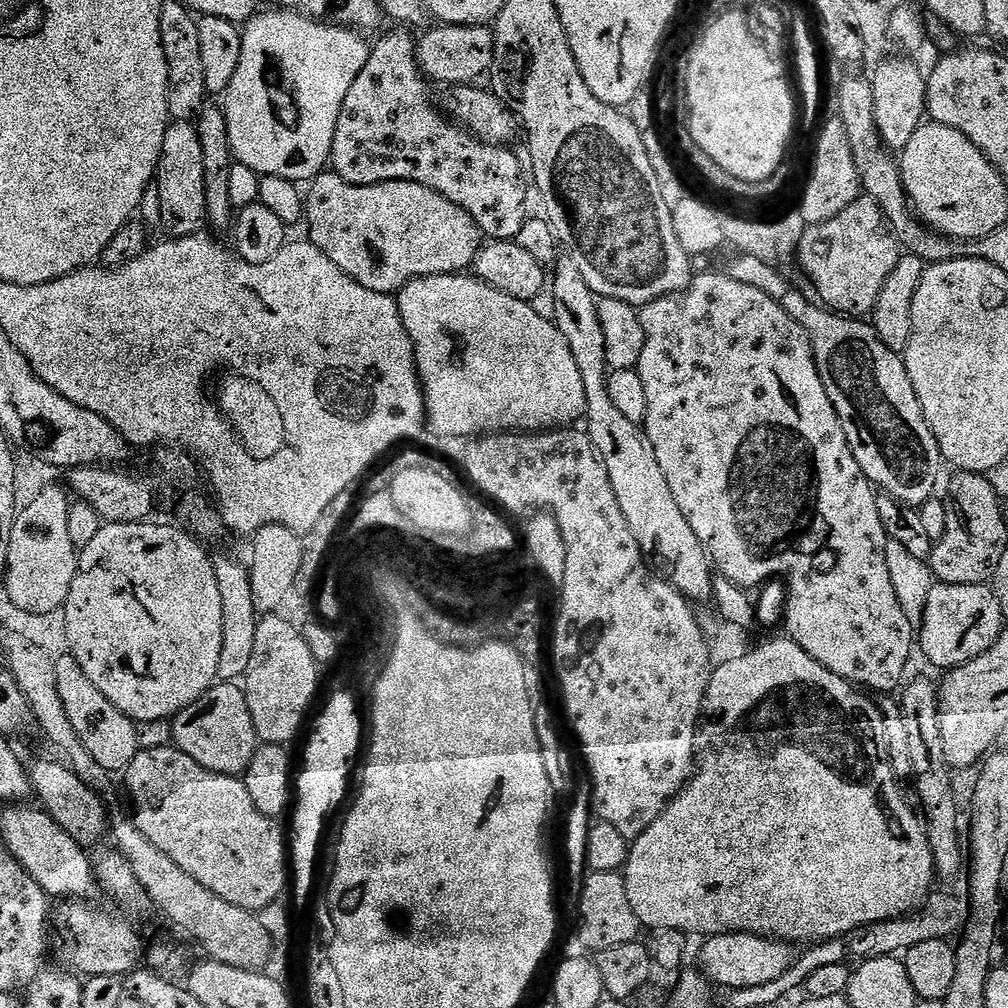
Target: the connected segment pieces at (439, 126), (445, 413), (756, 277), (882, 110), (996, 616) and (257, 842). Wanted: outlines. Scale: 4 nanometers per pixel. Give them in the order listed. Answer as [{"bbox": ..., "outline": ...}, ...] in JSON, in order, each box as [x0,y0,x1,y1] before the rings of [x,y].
[{"bbox":[331,27,529,241],"outline":[[[407,27],[394,28],[396,29],[386,33],[377,44],[371,45],[366,66],[362,66],[362,74],[354,78],[354,86],[350,86],[346,102],[342,102],[334,130],[331,167],[336,175],[354,186],[399,180],[426,186],[466,210],[466,214],[474,218],[481,233],[489,241],[515,241],[518,230],[522,230],[526,219],[524,211],[528,208],[529,185],[522,178],[521,167],[518,166],[513,149],[476,139],[459,124],[445,118],[437,105],[437,109],[432,105],[432,100],[428,97],[430,84],[420,70],[420,61],[416,55],[417,37],[411,36]]]},{"bbox":[398,274,588,438],"outline":[[[453,274],[450,276],[417,276],[398,293],[398,303],[402,322],[406,326],[406,334],[410,334],[410,342],[416,355],[416,372],[420,376],[420,389],[424,392],[424,411],[426,424],[440,436],[464,436],[463,438],[479,438],[485,434],[535,434],[549,430],[559,430],[565,426],[575,425],[576,419],[583,417],[588,410],[586,390],[582,390],[582,374],[574,363],[574,354],[570,354],[570,346],[566,338],[556,329],[553,321],[546,321],[539,314],[534,314],[531,303],[527,300],[510,298],[510,294],[502,294],[489,284],[477,280],[472,274]]]},{"bbox":[722,252,940,506],"outline":[[[746,252],[732,255],[734,256],[722,265],[724,275],[734,278],[734,282],[746,282],[746,286],[754,286],[754,290],[762,290],[762,294],[774,298],[774,302],[778,302],[778,306],[782,306],[782,310],[786,310],[786,314],[794,318],[794,322],[798,322],[808,331],[808,337],[812,339],[814,362],[822,378],[822,386],[826,386],[826,398],[834,402],[834,410],[842,422],[842,430],[846,430],[846,442],[854,454],[854,462],[862,466],[862,474],[866,474],[866,478],[881,493],[907,504],[919,506],[933,499],[937,495],[936,483],[940,480],[940,447],[922,414],[918,394],[914,394],[914,386],[910,382],[910,374],[901,353],[890,351],[878,338],[871,323],[833,312],[811,295],[808,297],[806,293],[799,292],[775,268],[773,261],[756,258],[754,254]]]},{"bbox":[870,54,928,150],"outline":[[[896,54],[893,60],[882,61],[870,73],[870,79],[874,94],[874,118],[878,122],[878,130],[885,149],[902,150],[926,120],[928,81],[925,69],[920,69],[912,58]]]},{"bbox":[918,583,1006,670],"outline":[[[933,583],[930,598],[926,598],[926,610],[922,622],[918,626],[918,648],[924,651],[924,656],[936,668],[951,670],[959,664],[970,662],[978,658],[1005,631],[1006,617],[1002,614],[1002,606],[998,602],[996,593],[987,583],[982,584],[941,584]]]},{"bbox":[126,746,290,913],"outline":[[[175,746],[167,748],[159,748],[158,750],[141,750],[137,752],[134,762],[130,762],[130,766],[126,770],[126,777],[128,776],[128,792],[132,795],[132,804],[136,807],[136,814],[134,813],[135,824],[154,844],[162,850],[163,854],[176,862],[182,870],[190,874],[190,877],[196,878],[202,886],[207,890],[213,891],[219,898],[225,899],[233,906],[241,907],[242,910],[250,911],[252,913],[260,913],[266,906],[277,903],[281,899],[280,895],[284,892],[284,883],[289,883],[290,880],[290,856],[286,851],[286,832],[279,828],[277,821],[273,817],[262,814],[262,810],[258,810],[258,806],[254,806],[254,798],[250,798],[250,790],[246,790],[243,779],[237,776],[224,776],[221,773],[208,772],[203,766],[192,757],[181,752]]]}]

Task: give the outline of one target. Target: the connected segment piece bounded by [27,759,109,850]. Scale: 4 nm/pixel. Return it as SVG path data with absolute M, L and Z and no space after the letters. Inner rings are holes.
M36 760L27 765L35 799L41 800L39 803L43 811L52 816L54 822L58 822L62 830L66 830L66 834L74 838L74 842L78 842L86 850L92 850L106 836L106 825L109 823L106 805L100 793L88 788L74 769L68 767L67 763L56 760Z

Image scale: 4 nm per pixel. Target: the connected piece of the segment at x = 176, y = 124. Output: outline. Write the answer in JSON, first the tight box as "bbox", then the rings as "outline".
{"bbox":[155,120,206,237],"outline":[[[172,120],[166,130],[166,138],[162,138],[162,154],[156,167],[155,184],[158,186],[159,201],[161,202],[162,214],[159,227],[165,228],[169,237],[195,236],[205,227],[206,208],[206,185],[205,167],[202,166],[202,149],[198,138],[198,130],[195,123],[187,120]]]}

